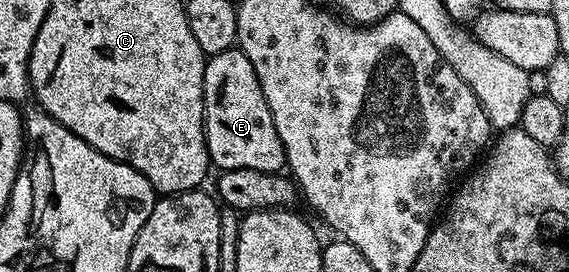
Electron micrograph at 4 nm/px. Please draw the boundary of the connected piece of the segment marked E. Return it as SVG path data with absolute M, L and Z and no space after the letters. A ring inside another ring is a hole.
M235 47L213 54L204 67L204 103L206 104L206 146L211 162L219 170L251 169L265 173L282 173L286 169L286 152L280 135L276 135L276 123L272 123L272 111L260 91L256 71L252 63Z

